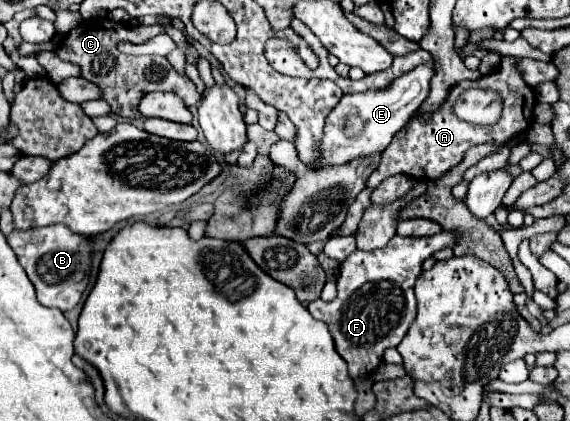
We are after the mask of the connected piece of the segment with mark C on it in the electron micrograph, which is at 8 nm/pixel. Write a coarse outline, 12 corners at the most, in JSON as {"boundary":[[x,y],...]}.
{"boundary":[[82,21],[56,53],[102,87],[112,113],[140,117],[150,91],[188,107],[202,97],[164,57],[130,57],[164,25]]}

